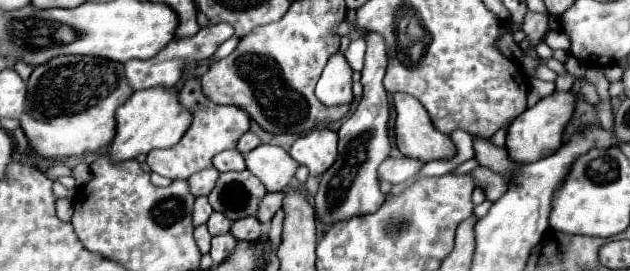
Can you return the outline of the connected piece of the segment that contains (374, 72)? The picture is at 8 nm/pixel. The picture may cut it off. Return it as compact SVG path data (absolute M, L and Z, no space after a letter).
M370 31L366 35L366 45L368 49L366 49L366 63L362 69L362 85L364 85L362 101L358 103L354 113L342 123L338 131L338 159L322 175L320 189L314 197L316 219L322 221L324 225L334 225L350 217L376 211L384 199L378 185L380 183L378 167L390 153L390 139L388 139L390 109L386 105L386 91L382 85L388 57L386 57L386 43L380 33Z

